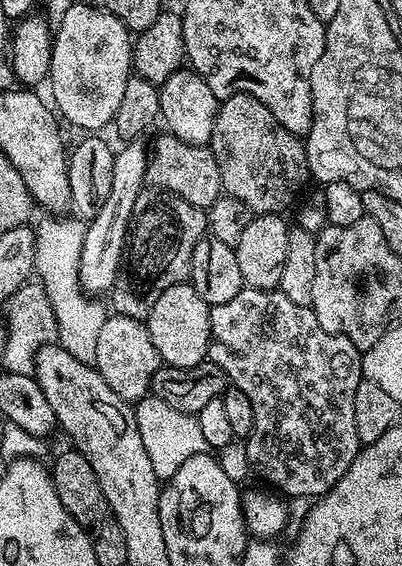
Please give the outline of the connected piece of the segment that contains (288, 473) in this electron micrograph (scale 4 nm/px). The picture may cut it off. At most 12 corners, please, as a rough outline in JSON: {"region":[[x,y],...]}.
{"region":[[245,287],[207,360],[246,391],[253,474],[323,497],[362,448],[361,350]]}

